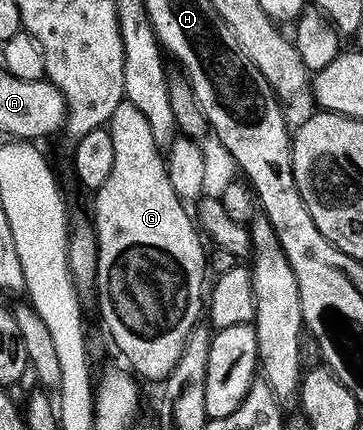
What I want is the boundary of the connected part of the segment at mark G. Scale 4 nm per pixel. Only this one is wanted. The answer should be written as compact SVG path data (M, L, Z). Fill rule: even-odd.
M125 99L118 103L118 107L114 107L114 115L110 115L106 128L110 140L114 142L114 163L110 167L110 175L107 177L106 183L102 183L102 187L95 190L94 193L94 197L96 197L94 228L96 230L96 242L98 243L98 271L96 272L96 296L94 301L96 305L100 304L100 317L104 320L104 325L108 328L113 343L120 348L121 355L132 364L130 366L131 372L136 375L141 373L146 380L160 383L168 376L168 372L172 370L174 363L178 363L186 339L191 335L192 330L197 328L199 321L196 320L199 317L201 320L202 300L206 295L206 285L203 285L204 269L206 273L206 249L204 253L203 247L200 246L200 241L202 242L201 234L198 232L189 210L188 213L184 210L186 208L185 202L180 199L171 186L167 175L165 156L162 154L161 146L154 143L154 131L150 131L150 123L146 120L146 115L142 115L142 111L138 111L138 107L134 107L134 103Z

